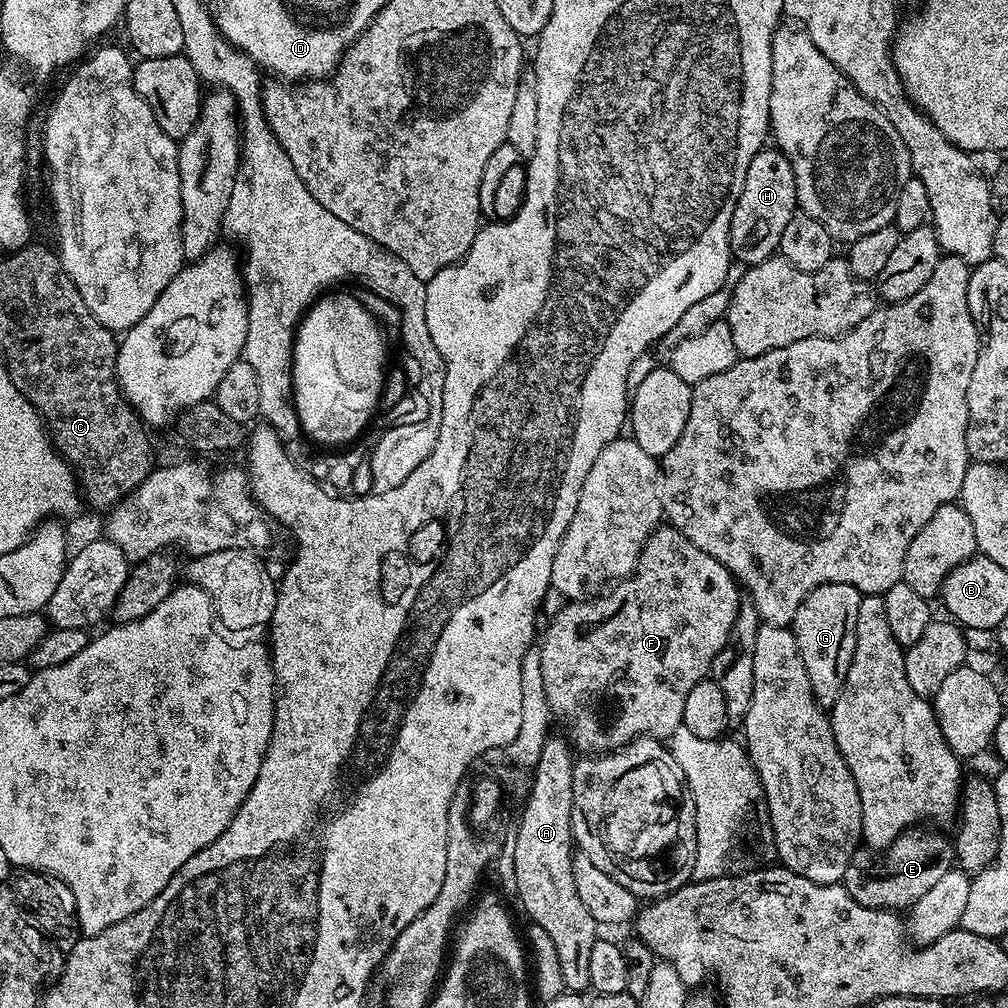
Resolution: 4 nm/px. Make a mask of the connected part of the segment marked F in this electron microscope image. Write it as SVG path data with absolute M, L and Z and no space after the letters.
M671 526L652 531L631 576L608 590L605 596L565 603L561 612L547 621L548 629L543 629L538 644L549 710L580 754L614 752L639 736L671 737L672 731L683 725L690 690L711 673L714 658L726 646L742 603L741 585L730 569Z

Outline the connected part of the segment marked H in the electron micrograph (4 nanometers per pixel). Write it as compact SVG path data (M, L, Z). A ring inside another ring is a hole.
M772 146L765 147L750 162L750 170L746 170L746 182L742 182L742 194L738 194L738 202L730 218L733 257L744 266L769 260L779 249L786 222L790 222L797 212L794 170L783 152Z

